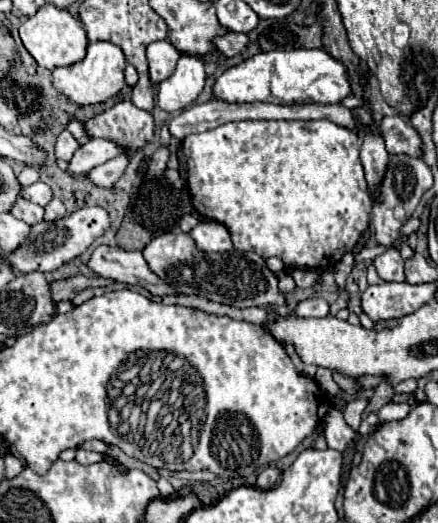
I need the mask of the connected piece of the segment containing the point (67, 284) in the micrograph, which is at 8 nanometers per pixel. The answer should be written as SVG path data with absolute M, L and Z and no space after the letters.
M77 275L77 277L69 277L69 279L61 279L61 281L53 281L51 283L51 295L55 297L55 301L71 301L79 291L87 289L87 287L107 287L113 285L115 281L105 279L105 277L85 277L85 275Z

